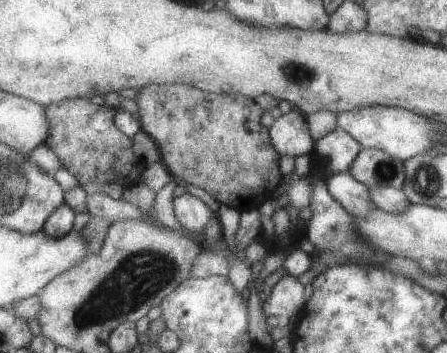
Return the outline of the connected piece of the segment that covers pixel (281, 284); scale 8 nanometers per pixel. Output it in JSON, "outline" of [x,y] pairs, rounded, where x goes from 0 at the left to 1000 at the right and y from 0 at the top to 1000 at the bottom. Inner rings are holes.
{"outline":[[[649,776],[631,782],[609,816],[600,850],[588,853],[593,892],[620,895],[631,909],[669,898],[687,856],[680,813],[664,785]]]}

